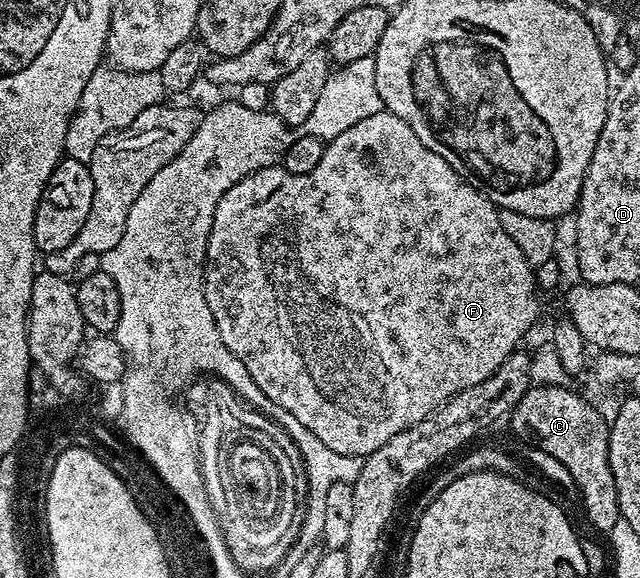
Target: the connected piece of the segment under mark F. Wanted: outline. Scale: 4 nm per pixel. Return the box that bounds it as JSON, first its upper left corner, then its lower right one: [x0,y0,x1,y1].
[205,109,541,458]

